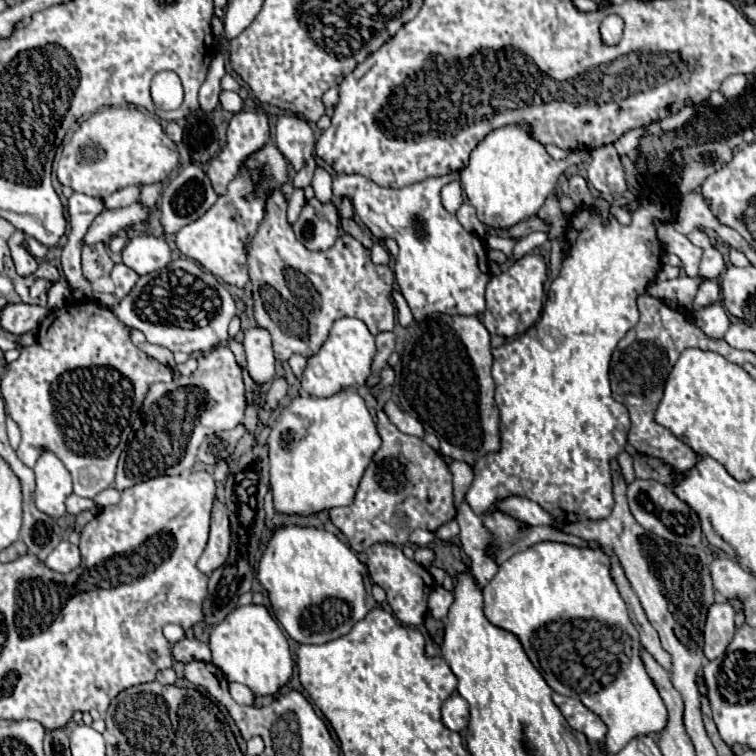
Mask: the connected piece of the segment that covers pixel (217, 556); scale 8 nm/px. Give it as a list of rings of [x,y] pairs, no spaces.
[[[218,498],[214,500],[214,508],[212,508],[212,522],[210,522],[210,538],[208,544],[198,560],[198,570],[204,574],[210,574],[212,570],[216,570],[218,566],[222,566],[222,562],[226,562],[226,554],[230,550],[230,524],[228,524],[228,514],[226,514],[226,506],[224,502],[220,502]]]

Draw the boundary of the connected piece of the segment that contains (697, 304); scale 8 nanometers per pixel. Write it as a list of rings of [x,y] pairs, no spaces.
[[[704,280],[700,284],[700,288],[698,288],[698,294],[696,294],[696,300],[694,300],[694,308],[700,310],[704,306],[710,306],[710,304],[718,302],[718,298],[720,298],[720,286],[718,286],[718,282]]]

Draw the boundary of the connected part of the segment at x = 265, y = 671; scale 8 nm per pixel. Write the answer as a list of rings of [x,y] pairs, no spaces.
[[[248,604],[232,610],[218,626],[210,630],[212,664],[218,666],[230,682],[246,684],[256,696],[276,694],[292,676],[294,660],[288,640],[266,606]]]

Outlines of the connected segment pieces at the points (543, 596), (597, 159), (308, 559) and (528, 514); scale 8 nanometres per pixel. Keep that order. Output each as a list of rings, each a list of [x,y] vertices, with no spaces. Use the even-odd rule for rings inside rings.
[[[538,542],[538,544],[530,546],[530,548],[514,554],[512,558],[508,558],[500,566],[498,574],[484,586],[484,612],[486,612],[486,616],[488,616],[488,620],[492,624],[496,624],[496,626],[500,626],[504,630],[514,632],[520,638],[520,642],[522,642],[528,658],[532,660],[534,666],[538,666],[538,670],[544,674],[544,678],[548,680],[548,684],[552,688],[556,688],[554,692],[560,692],[560,694],[572,696],[572,698],[578,696],[580,702],[590,712],[594,712],[594,714],[598,714],[602,718],[602,722],[606,724],[608,732],[606,732],[606,738],[604,738],[604,742],[602,742],[600,748],[606,754],[616,754],[616,752],[620,752],[636,736],[652,736],[652,734],[662,732],[666,728],[666,724],[668,724],[668,712],[666,712],[666,706],[664,706],[664,702],[662,702],[662,698],[658,694],[658,688],[656,688],[654,680],[648,676],[646,666],[642,662],[640,642],[638,642],[638,630],[634,628],[634,624],[632,624],[632,620],[628,616],[628,608],[626,608],[626,604],[624,604],[624,600],[622,600],[622,596],[620,596],[620,592],[618,592],[618,588],[616,588],[616,584],[614,584],[614,580],[610,576],[610,562],[612,562],[612,556],[602,546],[592,548],[592,546],[572,546],[572,544],[562,544],[562,542]]]
[[[612,144],[594,148],[590,156],[592,160],[588,164],[588,182],[602,194],[622,196],[628,190],[628,184],[616,148]]]
[[[286,526],[272,534],[258,566],[258,580],[268,590],[272,612],[298,644],[324,644],[350,632],[374,606],[364,582],[366,566],[332,532]],[[340,600],[346,606],[336,606]]]
[[[510,496],[506,500],[502,500],[498,504],[498,508],[506,514],[510,514],[512,518],[530,524],[530,526],[552,526],[554,518],[542,510],[536,502],[528,500],[528,498],[518,498],[518,496]]]

